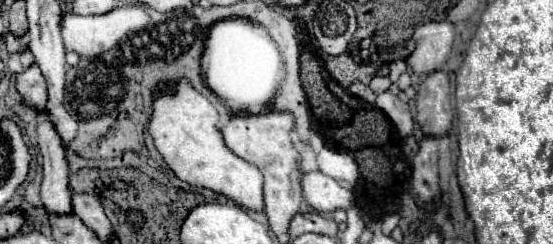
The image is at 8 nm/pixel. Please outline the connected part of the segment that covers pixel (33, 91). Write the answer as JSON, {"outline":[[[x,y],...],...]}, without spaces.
{"outline":[[[37,63],[27,67],[23,73],[17,75],[17,91],[23,97],[23,105],[35,111],[43,111],[47,105],[47,83],[41,75]]]}

